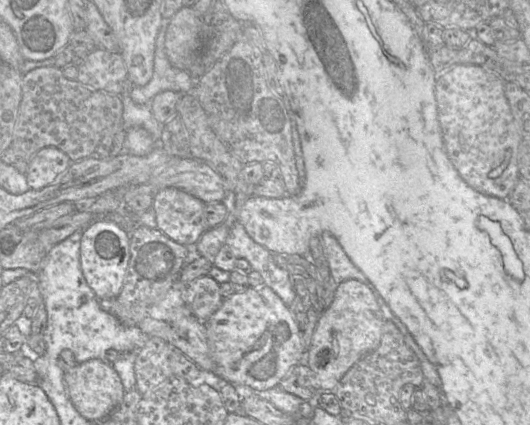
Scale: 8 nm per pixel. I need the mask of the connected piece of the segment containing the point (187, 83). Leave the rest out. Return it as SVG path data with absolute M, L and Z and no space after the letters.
M162 19L156 37L154 70L151 80L145 86L134 86L130 95L137 104L146 104L158 93L171 90L179 94L193 93L195 79L188 71L172 66L165 53L165 34L170 19Z

